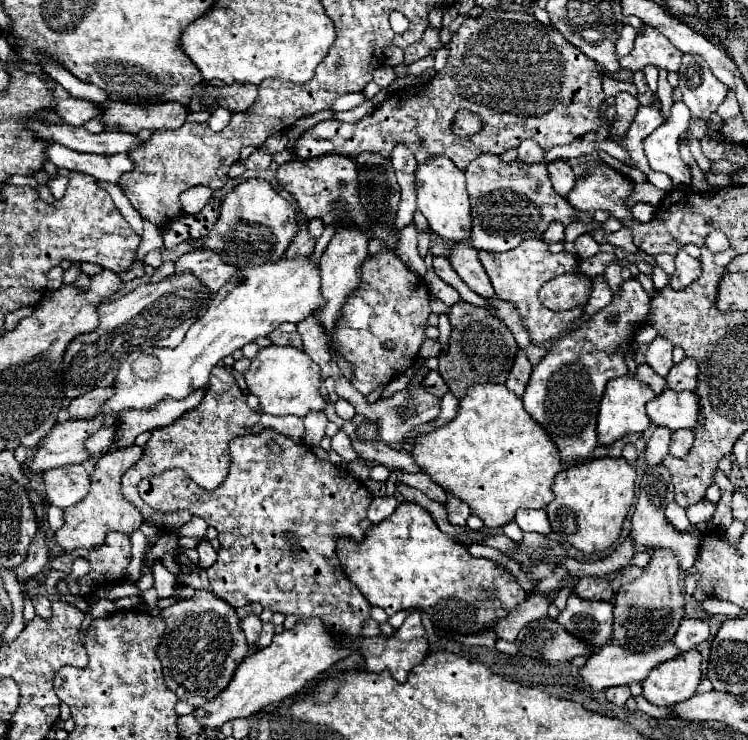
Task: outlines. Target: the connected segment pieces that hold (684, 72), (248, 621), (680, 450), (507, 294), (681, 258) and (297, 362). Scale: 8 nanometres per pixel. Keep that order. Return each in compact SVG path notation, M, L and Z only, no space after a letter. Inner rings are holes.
M684 54L680 74L680 92L682 102L690 108L694 118L708 120L710 114L716 112L716 108L722 104L722 100L728 94L728 86L722 84L708 68L708 64L702 60L702 56Z
M248 614L246 618L242 618L242 630L250 644L254 644L254 640L260 636L260 628L262 628L262 620L258 616Z
M676 430L672 432L672 442L670 442L670 454L674 458L686 458L686 454L690 452L694 442L694 432L686 432L686 430Z
M538 238L538 240L524 240L518 248L510 250L510 252L502 252L502 254L480 252L480 262L482 262L482 266L484 266L492 286L496 290L496 298L516 304L516 308L518 308L518 312L530 332L532 342L544 344L544 342L556 340L564 334L564 330L566 332L572 330L576 320L582 318L582 314L584 314L582 306L572 308L570 312L552 312L546 306L542 306L542 302L538 302L538 290L542 288L542 284L546 280L552 280L554 276L560 276L566 272L574 272L576 264L578 264L576 256L572 256L568 252L552 254L548 250L548 244Z
M684 250L676 254L676 272L672 274L670 286L674 290L684 290L700 276L700 260L688 256Z
M266 346L252 360L244 380L254 396L260 398L262 412L272 416L298 416L304 418L310 410L324 410L326 400L320 396L320 368L306 356L306 352L292 346Z

